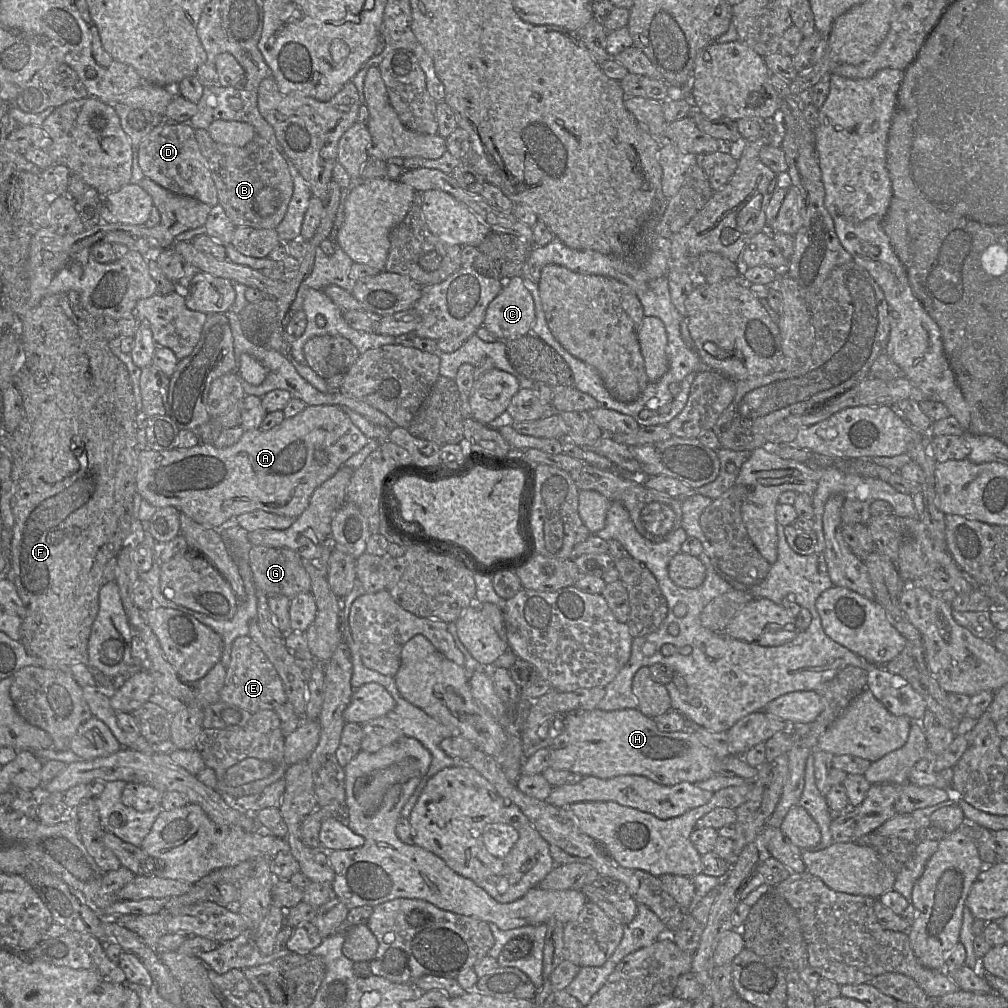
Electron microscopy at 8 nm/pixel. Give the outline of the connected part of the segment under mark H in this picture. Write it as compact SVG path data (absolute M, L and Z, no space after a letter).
M595 708L589 711L575 711L564 714L562 723L563 730L554 737L550 745L550 767L555 770L568 770L582 776L594 776L601 779L621 775L642 775L665 786L681 782L694 784L715 775L715 754L693 732L689 730L660 731L654 719L644 715L638 708L615 711L604 711Z

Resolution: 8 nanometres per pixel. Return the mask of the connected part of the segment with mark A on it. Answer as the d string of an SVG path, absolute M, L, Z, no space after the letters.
M310 405L268 431L259 428L245 431L238 442L227 448L200 443L188 449L144 449L138 456L136 489L138 495L154 507L174 507L197 523L217 530L222 530L237 516L255 510L297 518L308 507L315 489L335 475L368 441L340 406Z

